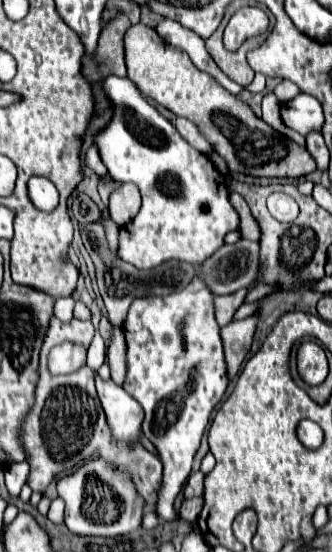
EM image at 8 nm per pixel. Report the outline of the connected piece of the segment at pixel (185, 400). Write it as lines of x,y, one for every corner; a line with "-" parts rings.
194,278
194,282
178,294
142,298
131,304
122,327
128,344
128,374
124,390
144,408
144,436
156,446
164,466
162,486
156,500
156,514
161,522
180,519
174,500
190,474
192,456
200,446
210,414
228,386
220,326
214,318
212,296
214,294
202,280

